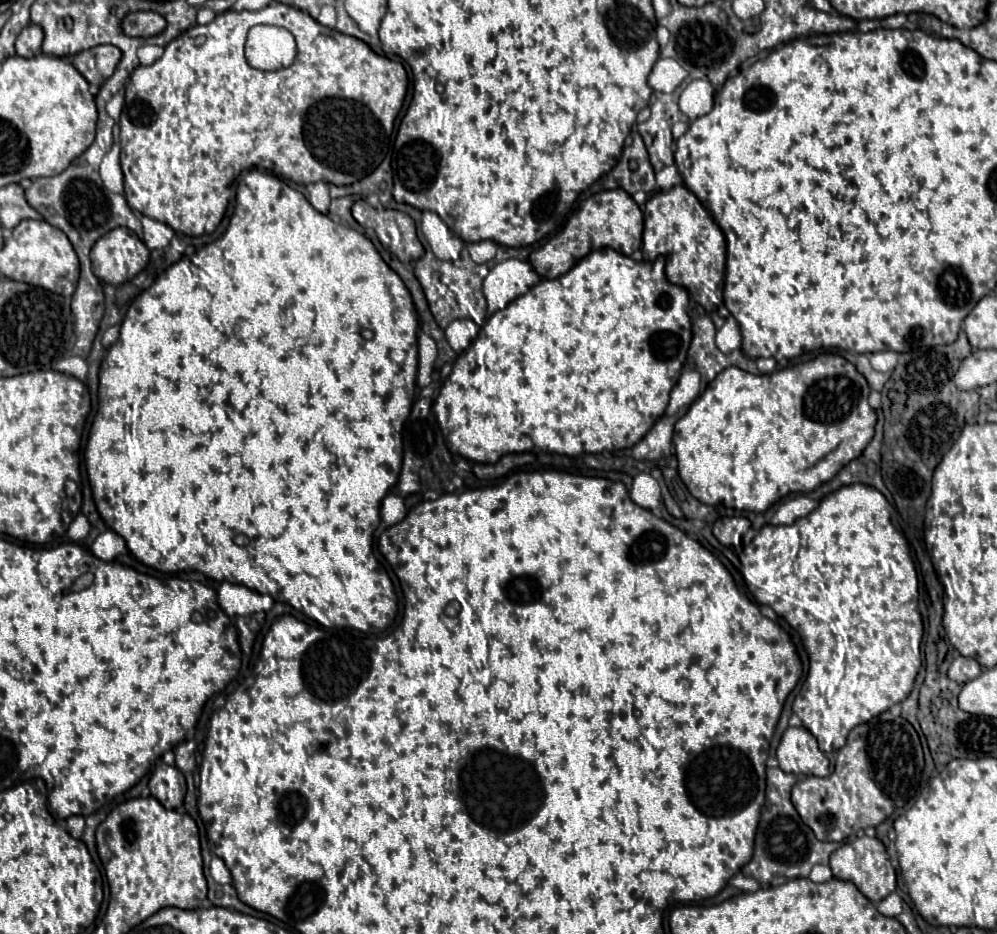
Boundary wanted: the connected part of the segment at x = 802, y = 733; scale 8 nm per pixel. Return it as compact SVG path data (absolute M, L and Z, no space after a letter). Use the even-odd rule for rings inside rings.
M787 728L777 748L779 768L789 774L829 776L831 762L819 752L817 740L805 728Z

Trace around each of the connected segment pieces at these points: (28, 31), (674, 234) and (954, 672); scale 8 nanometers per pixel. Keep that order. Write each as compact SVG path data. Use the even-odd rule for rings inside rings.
M29 24L17 38L15 42L15 50L19 56L23 58L33 58L37 54L41 54L41 40L43 40L43 32L39 26Z
M677 184L667 192L653 194L645 204L645 230L643 230L643 258L655 260L657 254L665 256L665 274L671 284L683 286L689 296L707 312L717 310L723 300L725 276L725 236L715 224L713 216L685 186Z
M957 656L951 666L949 666L949 678L955 680L957 684L965 684L981 674L981 666L973 658Z

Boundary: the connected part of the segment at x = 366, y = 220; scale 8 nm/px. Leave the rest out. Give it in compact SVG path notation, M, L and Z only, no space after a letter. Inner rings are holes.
M357 200L353 204L353 218L361 226L373 226L379 242L401 262L417 260L423 254L423 246L409 214L399 210L377 210L365 200Z

